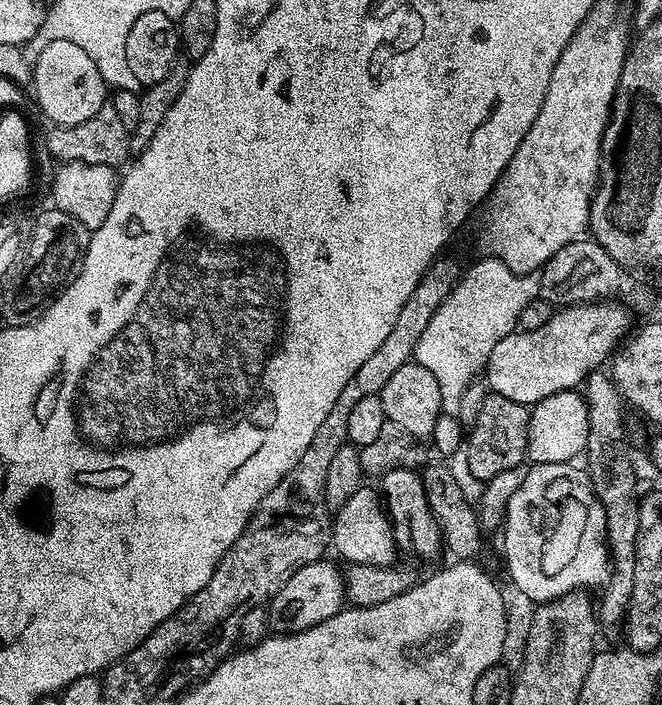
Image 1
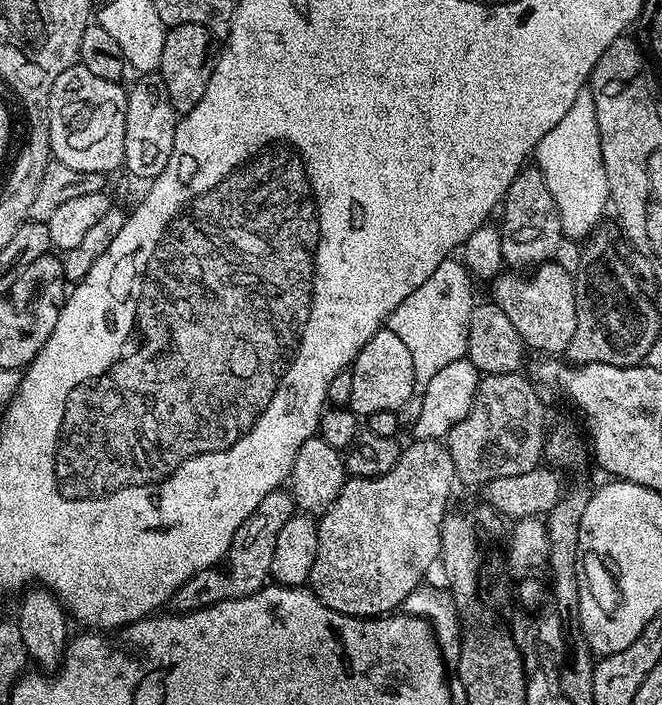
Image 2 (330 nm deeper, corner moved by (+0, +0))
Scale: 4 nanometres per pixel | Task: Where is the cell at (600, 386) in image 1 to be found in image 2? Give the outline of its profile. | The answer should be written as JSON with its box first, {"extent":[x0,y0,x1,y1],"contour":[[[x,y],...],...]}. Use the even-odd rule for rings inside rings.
{"extent":[498,166,565,270],"contour":[[[525,166],[510,182],[502,201],[504,217],[498,220],[502,258],[505,265],[512,270],[531,270],[539,264],[547,264],[560,248],[560,240],[565,239],[562,222],[559,220],[558,208],[554,197],[546,186],[542,170],[537,166]]]}

